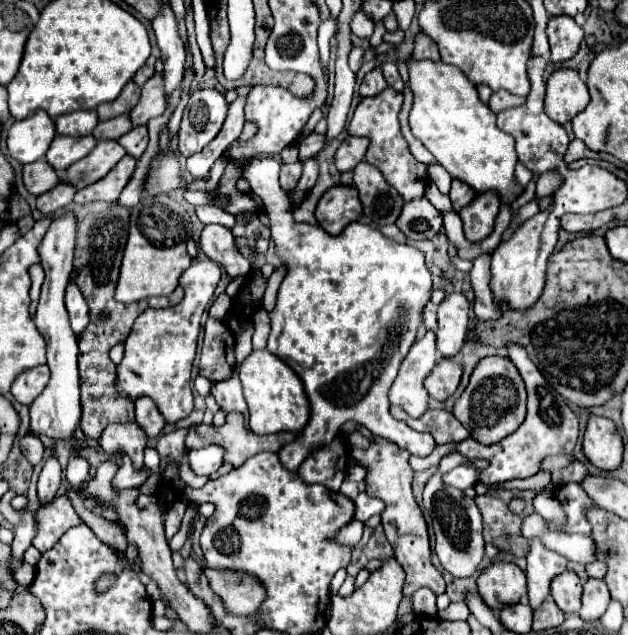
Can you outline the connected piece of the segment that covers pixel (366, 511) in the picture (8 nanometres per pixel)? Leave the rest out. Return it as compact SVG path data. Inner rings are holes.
M361 492L361 494L357 496L355 506L357 506L357 514L355 514L355 518L357 518L359 522L367 522L371 516L381 514L381 512L385 510L385 504L383 504L381 500L371 498L371 496L367 496L365 492Z

